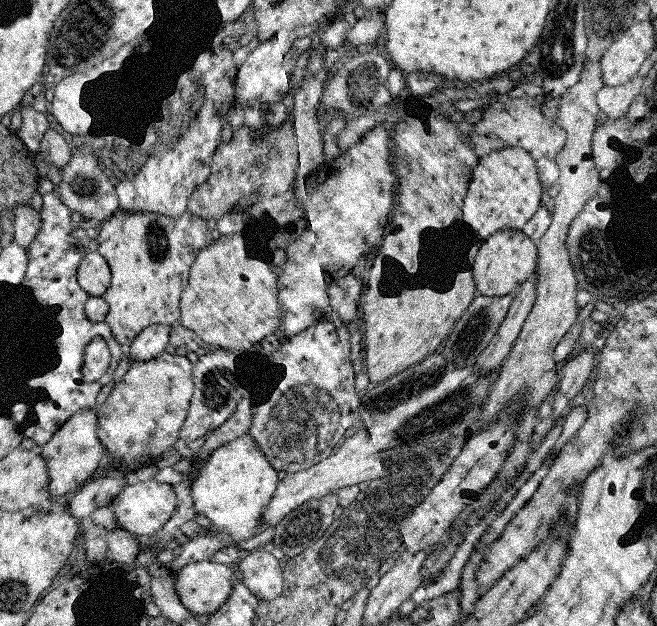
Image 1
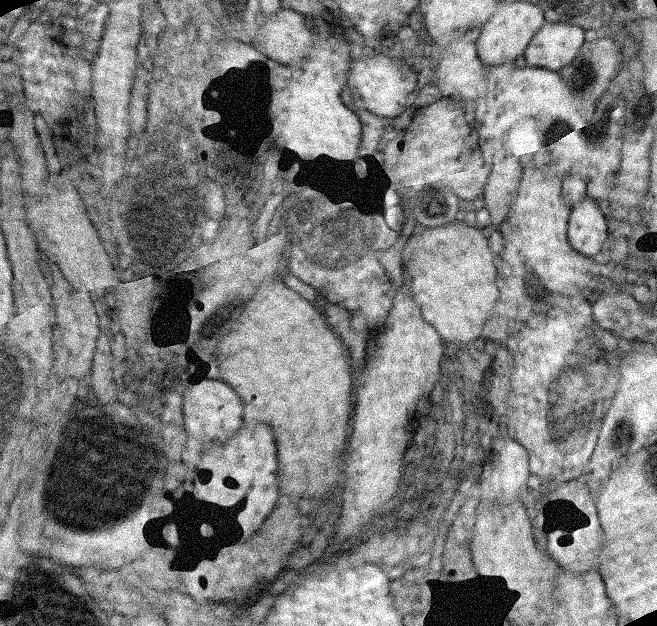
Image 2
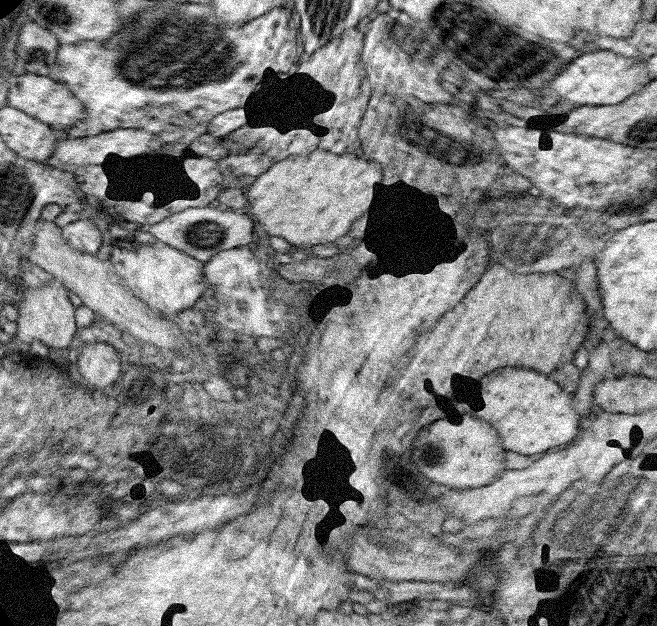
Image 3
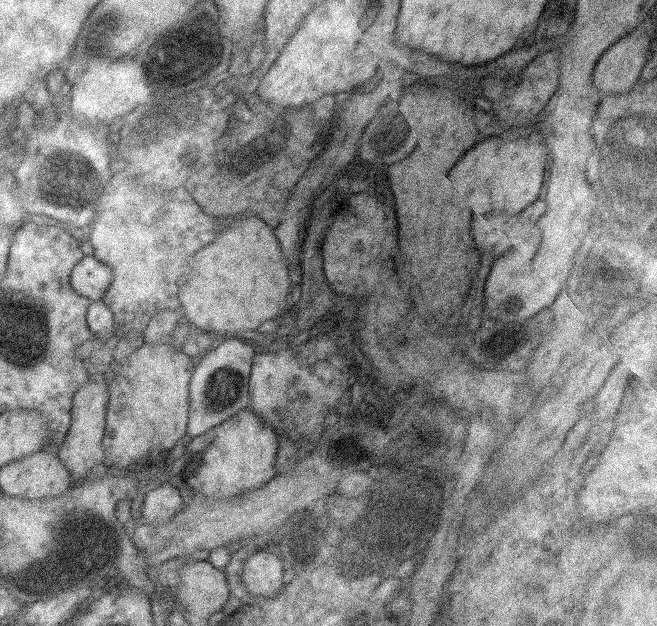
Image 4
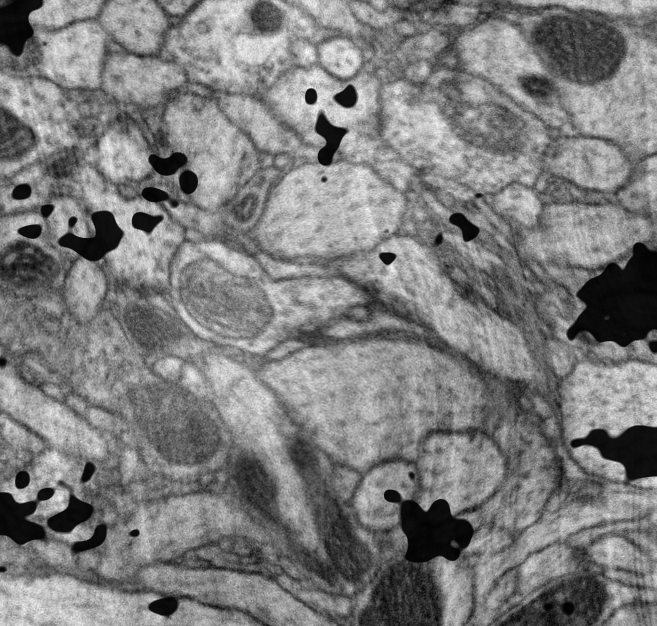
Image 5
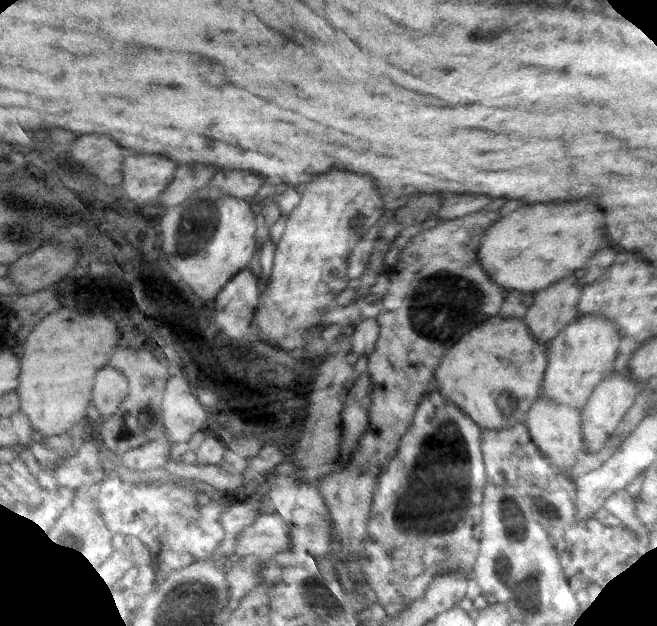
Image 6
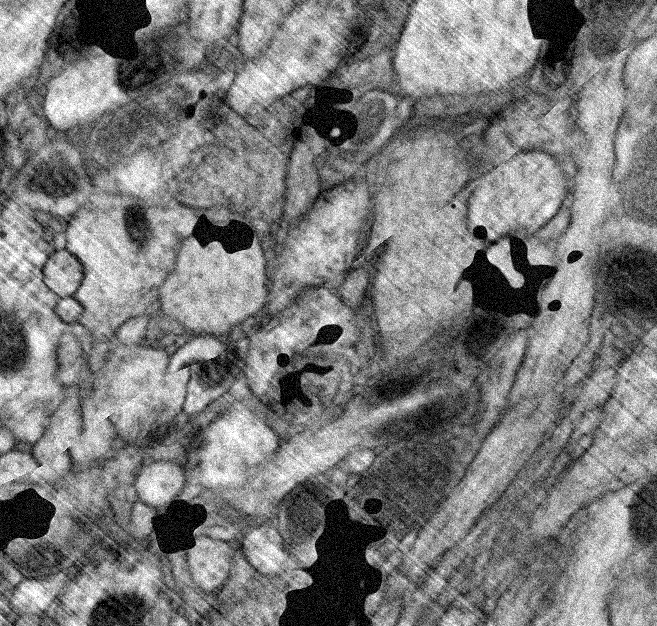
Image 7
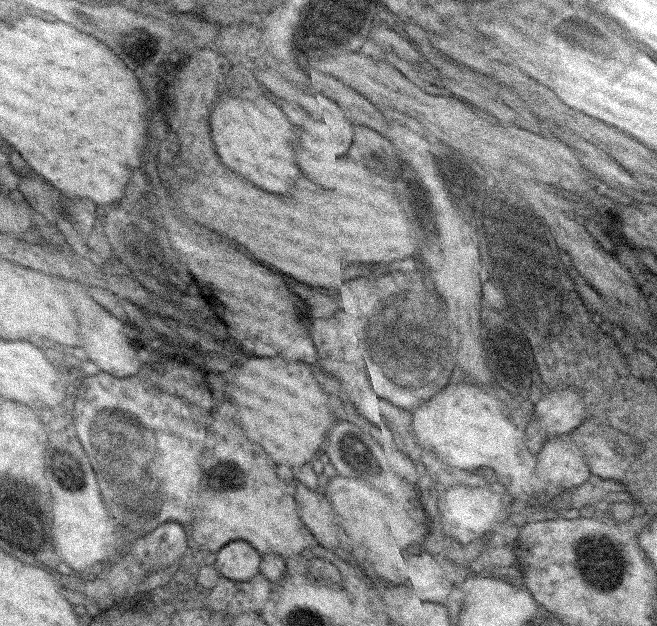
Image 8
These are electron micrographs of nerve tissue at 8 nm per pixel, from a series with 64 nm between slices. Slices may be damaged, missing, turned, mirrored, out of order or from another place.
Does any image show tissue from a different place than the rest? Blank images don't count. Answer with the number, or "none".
6

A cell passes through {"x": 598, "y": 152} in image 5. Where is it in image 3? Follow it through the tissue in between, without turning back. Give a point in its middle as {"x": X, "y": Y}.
{"x": 604, "y": 79}

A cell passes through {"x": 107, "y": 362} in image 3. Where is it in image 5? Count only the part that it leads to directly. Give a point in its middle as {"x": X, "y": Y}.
{"x": 85, "y": 288}

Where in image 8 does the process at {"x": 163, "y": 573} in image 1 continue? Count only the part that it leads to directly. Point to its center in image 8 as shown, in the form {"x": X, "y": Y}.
{"x": 587, "y": 493}

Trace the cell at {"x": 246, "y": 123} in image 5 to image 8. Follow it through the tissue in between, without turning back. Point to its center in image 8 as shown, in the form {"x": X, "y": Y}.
{"x": 316, "y": 513}

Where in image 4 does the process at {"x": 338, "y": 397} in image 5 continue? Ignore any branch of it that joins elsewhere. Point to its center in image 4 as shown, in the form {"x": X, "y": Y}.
{"x": 436, "y": 190}

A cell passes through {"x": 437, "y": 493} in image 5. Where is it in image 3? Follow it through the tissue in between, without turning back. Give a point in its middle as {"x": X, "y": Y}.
{"x": 535, "y": 417}

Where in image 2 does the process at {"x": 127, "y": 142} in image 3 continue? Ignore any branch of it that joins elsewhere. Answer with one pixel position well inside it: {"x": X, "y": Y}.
{"x": 461, "y": 76}

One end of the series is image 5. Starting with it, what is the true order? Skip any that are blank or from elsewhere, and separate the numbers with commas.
5, 2, 8, 1, 7, 4, 3

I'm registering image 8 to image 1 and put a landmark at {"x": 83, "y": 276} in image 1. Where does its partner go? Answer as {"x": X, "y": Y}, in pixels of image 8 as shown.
{"x": 237, "y": 574}

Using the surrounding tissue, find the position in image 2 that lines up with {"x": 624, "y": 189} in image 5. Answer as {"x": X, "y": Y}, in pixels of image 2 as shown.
{"x": 558, "y": 566}

